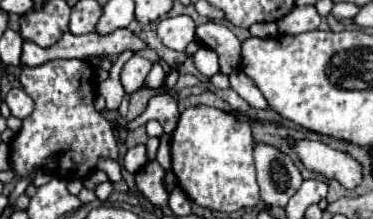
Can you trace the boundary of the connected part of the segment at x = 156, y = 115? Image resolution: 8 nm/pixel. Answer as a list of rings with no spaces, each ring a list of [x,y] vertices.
[[[171,68],[169,82],[163,84],[163,92],[161,94],[155,94],[149,100],[145,112],[139,118],[135,118],[133,122],[127,124],[129,130],[135,130],[137,126],[147,124],[149,120],[157,120],[163,126],[165,134],[173,134],[173,130],[177,126],[177,120],[179,120],[179,110],[177,110],[177,102],[169,96],[169,90],[175,86],[177,78],[179,78],[179,70],[177,68]]]

